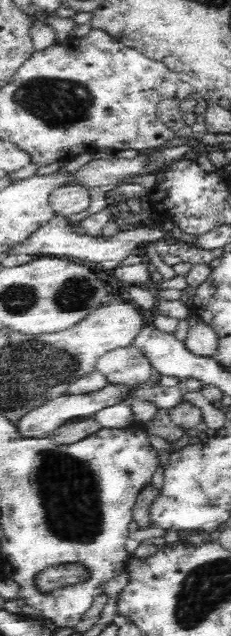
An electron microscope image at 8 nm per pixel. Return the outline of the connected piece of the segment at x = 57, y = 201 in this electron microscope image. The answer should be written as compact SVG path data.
M80 184L58 187L50 195L49 205L53 208L54 214L72 216L86 211L90 206L88 192L88 188Z

